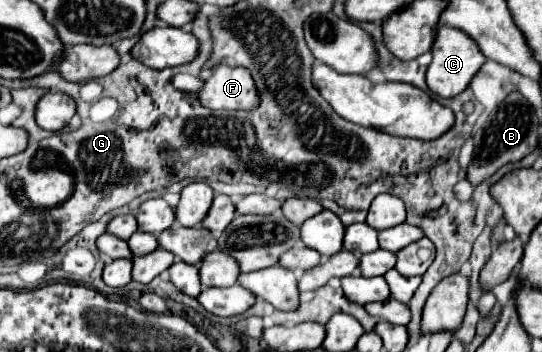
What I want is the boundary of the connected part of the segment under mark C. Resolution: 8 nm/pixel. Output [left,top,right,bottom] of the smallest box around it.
[427,27,487,97]

